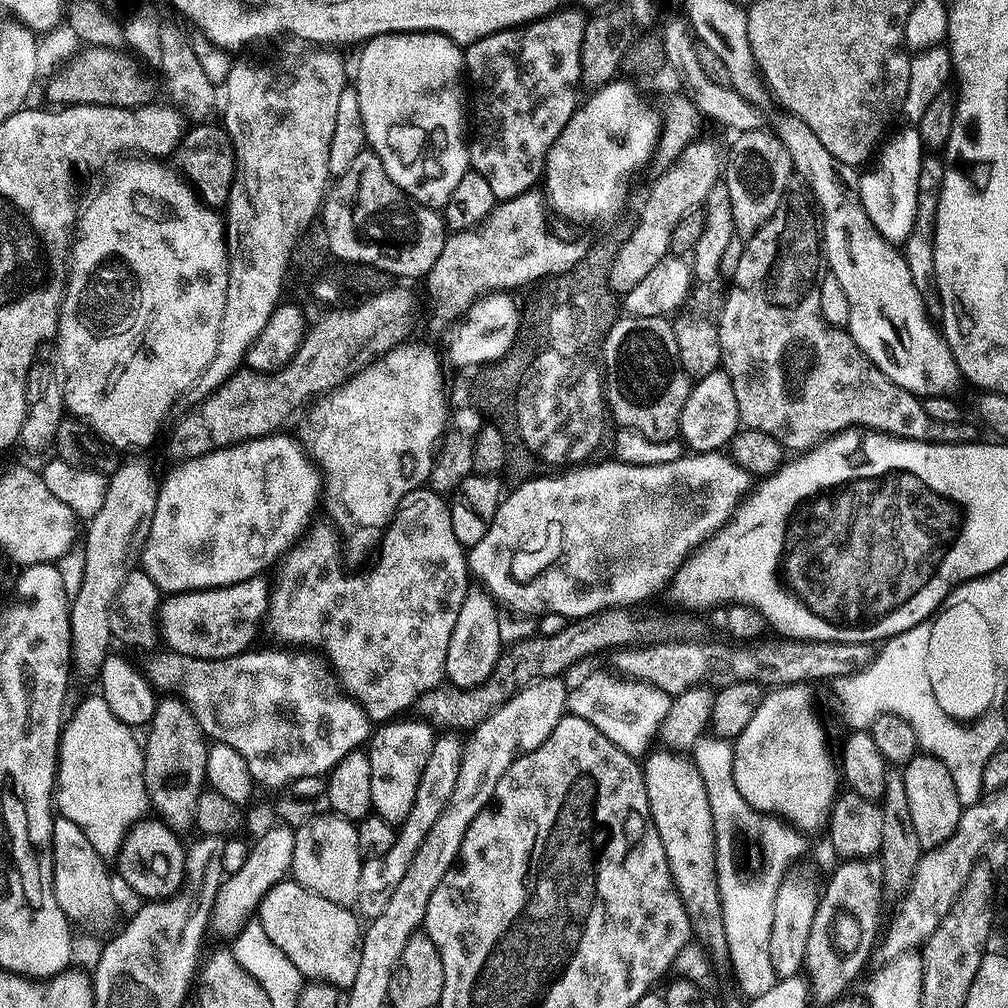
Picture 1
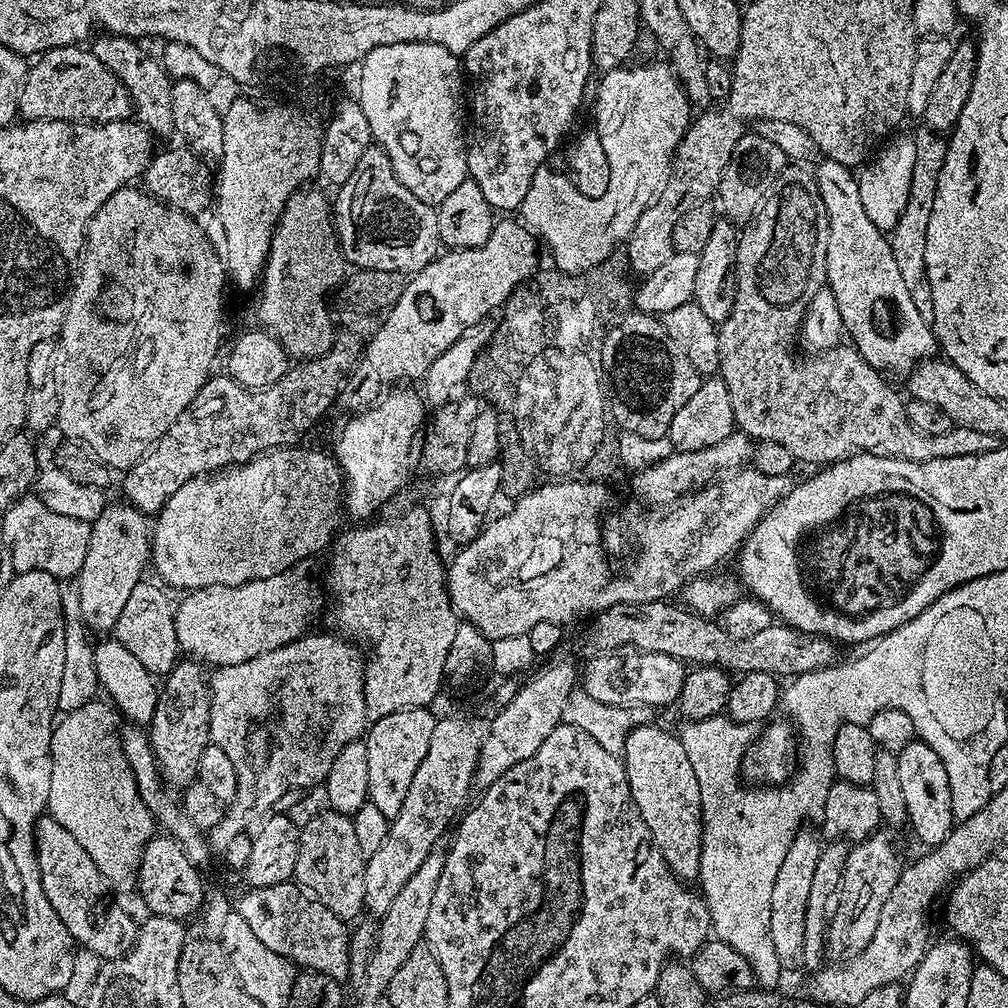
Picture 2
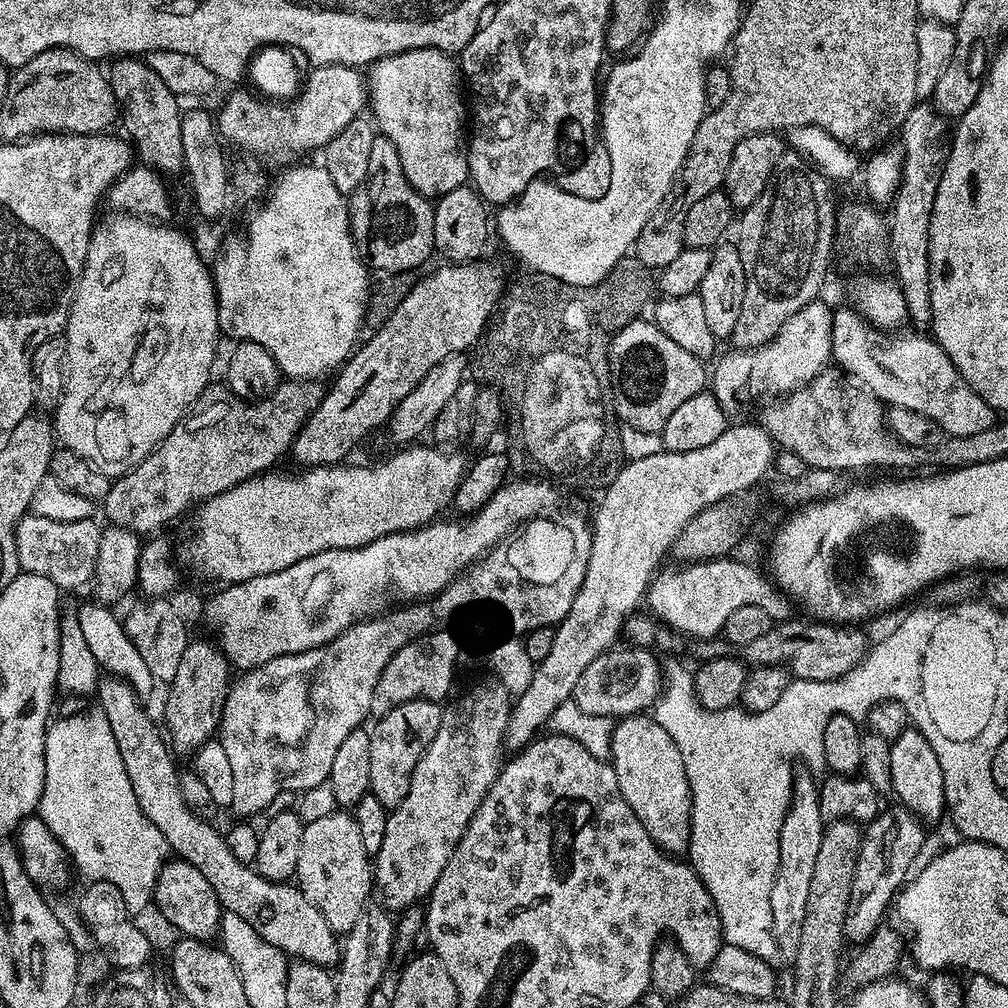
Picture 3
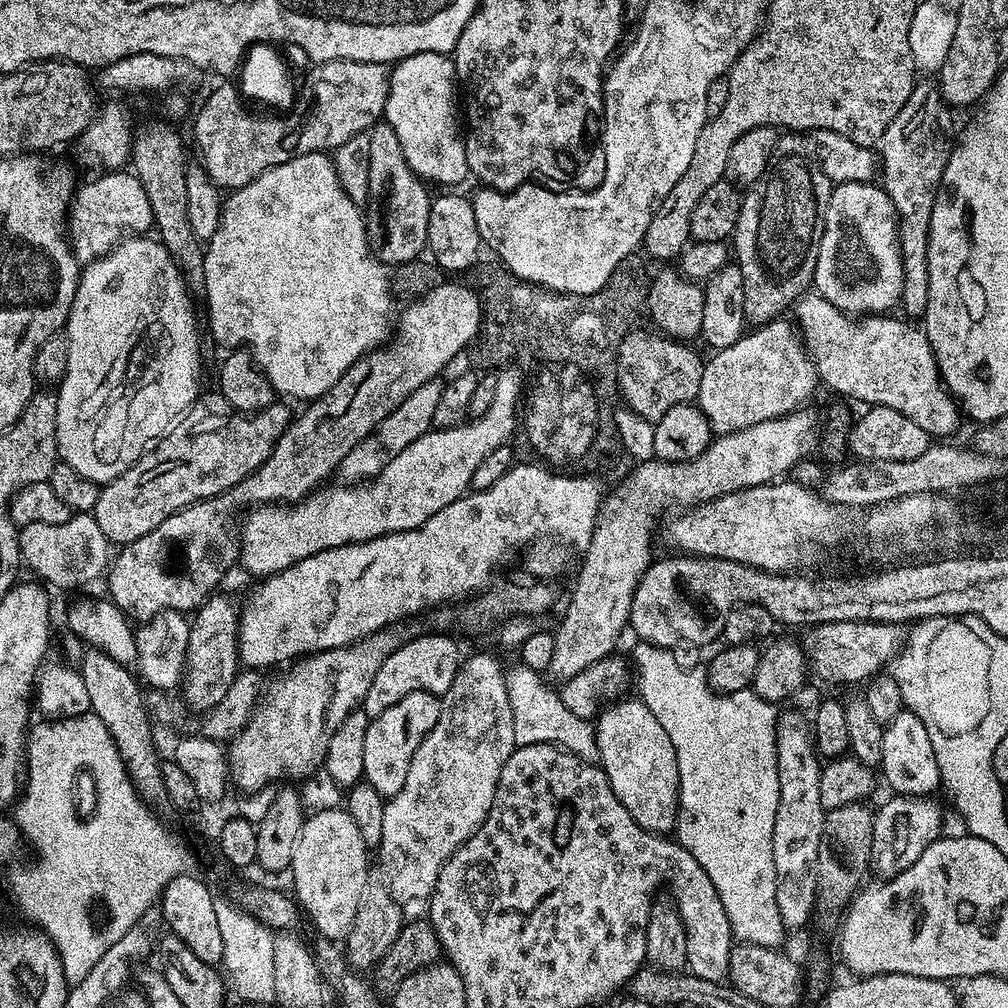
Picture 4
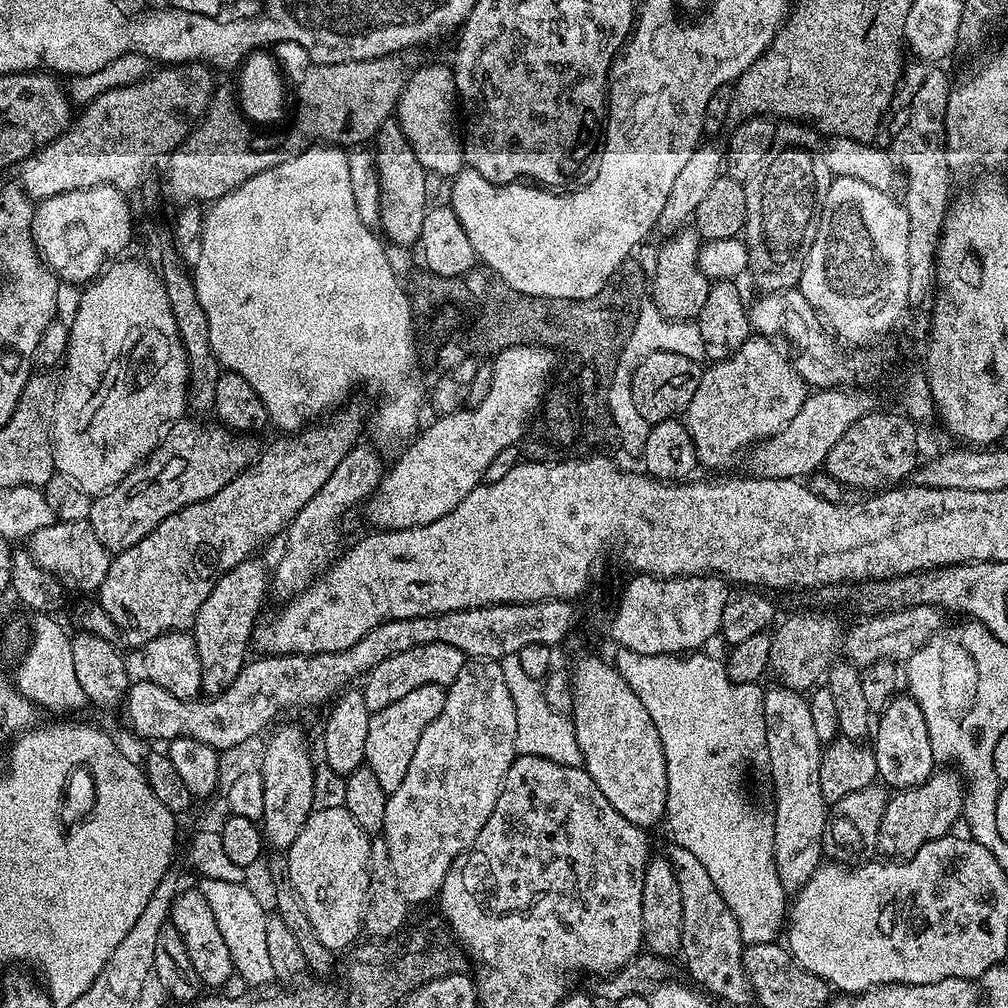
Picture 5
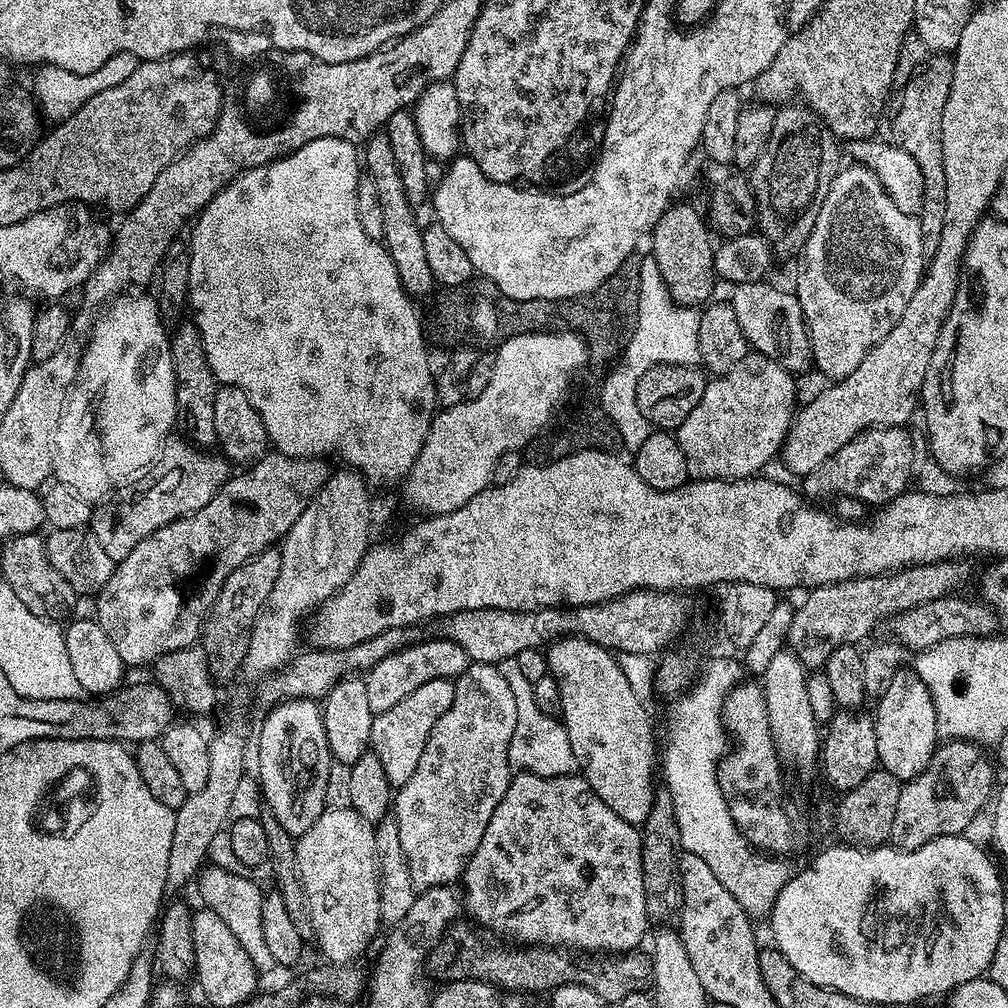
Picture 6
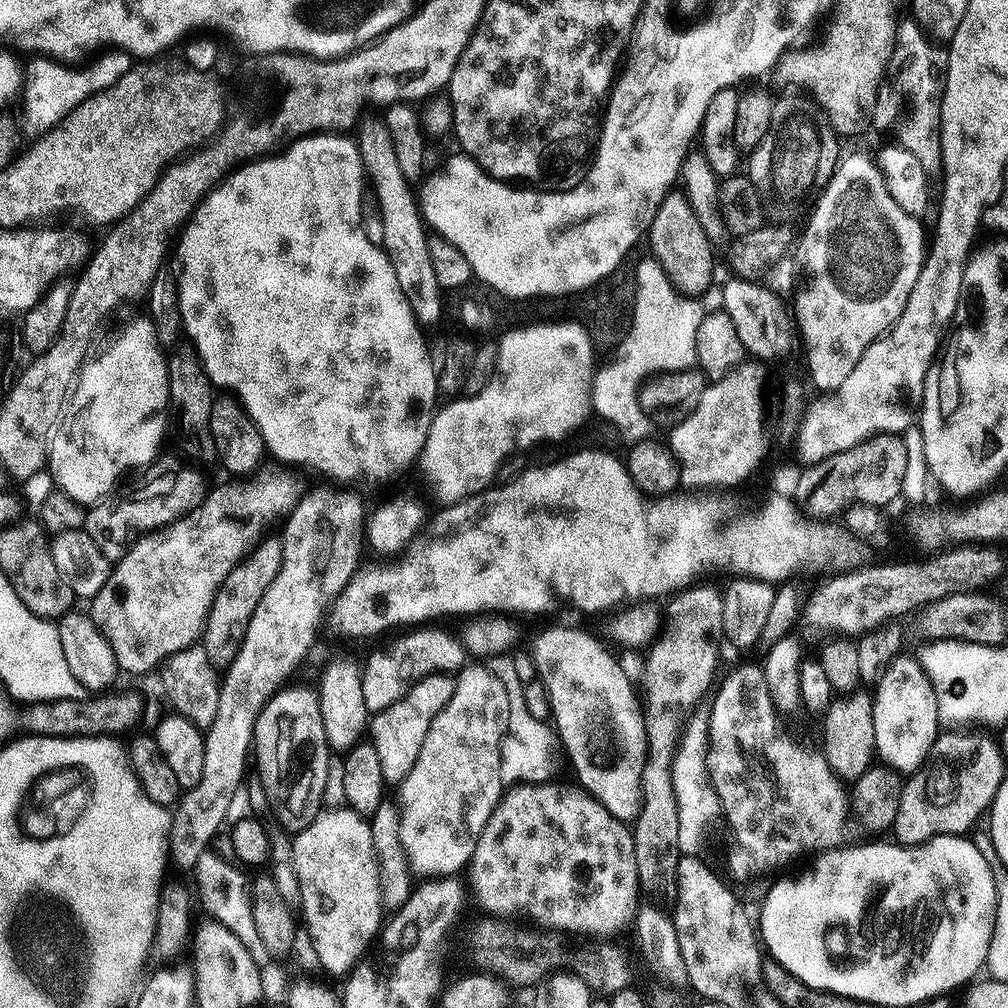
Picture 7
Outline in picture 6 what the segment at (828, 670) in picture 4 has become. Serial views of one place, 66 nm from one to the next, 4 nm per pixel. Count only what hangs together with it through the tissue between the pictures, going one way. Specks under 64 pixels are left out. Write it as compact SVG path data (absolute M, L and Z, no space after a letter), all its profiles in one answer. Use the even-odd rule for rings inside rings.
M962 594L931 599L922 606L896 613L888 624L896 630L895 639L908 651L921 652L942 641L964 636L992 636L999 629L998 617L992 607L981 599L964 598Z

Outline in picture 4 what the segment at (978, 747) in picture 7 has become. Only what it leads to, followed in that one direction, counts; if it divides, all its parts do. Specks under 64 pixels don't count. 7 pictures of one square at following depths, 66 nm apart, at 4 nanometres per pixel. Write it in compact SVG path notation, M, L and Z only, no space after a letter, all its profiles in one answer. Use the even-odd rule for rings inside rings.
M932 796L891 797L879 809L875 809L872 817L872 862L871 867L880 878L897 876L902 870L914 866L918 858L922 858L922 850L928 844L941 839L940 827L944 824L944 812L940 804Z

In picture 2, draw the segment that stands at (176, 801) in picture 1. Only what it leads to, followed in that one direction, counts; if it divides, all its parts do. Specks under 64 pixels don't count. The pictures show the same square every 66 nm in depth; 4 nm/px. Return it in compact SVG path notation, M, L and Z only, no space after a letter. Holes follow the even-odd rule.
M191 658L181 659L163 677L162 687L159 689L160 697L154 710L148 740L152 743L160 777L172 790L189 788L198 779L198 762L202 762L202 750L206 750L210 743L210 698L206 672L204 676L203 670L205 671L197 661Z

